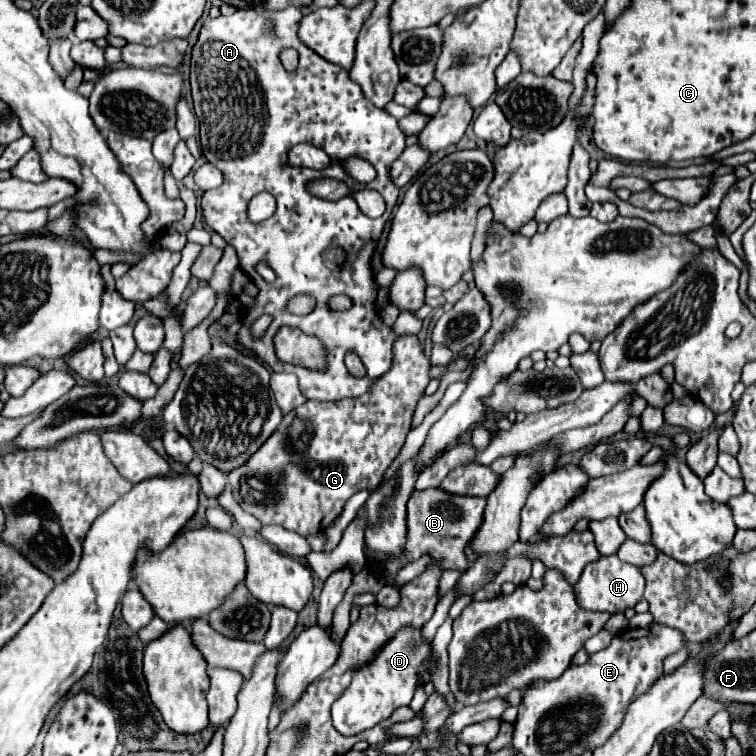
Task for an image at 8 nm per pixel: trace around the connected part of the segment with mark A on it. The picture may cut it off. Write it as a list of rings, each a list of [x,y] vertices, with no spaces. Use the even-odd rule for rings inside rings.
[[[285,7],[283,11],[261,13],[237,11],[229,17],[207,19],[203,23],[191,55],[191,93],[201,125],[201,151],[205,159],[223,173],[223,185],[203,193],[201,209],[205,211],[207,225],[237,251],[239,267],[259,289],[253,297],[253,305],[245,307],[241,315],[243,327],[237,333],[237,343],[253,351],[271,371],[281,373],[281,359],[275,355],[273,347],[275,333],[287,325],[317,337],[325,349],[325,367],[307,369],[285,363],[285,371],[297,373],[299,389],[307,399],[339,401],[365,395],[375,381],[393,367],[393,343],[397,333],[379,317],[375,305],[379,285],[373,277],[371,257],[401,191],[391,183],[389,169],[405,149],[405,133],[399,129],[395,117],[387,115],[387,111],[379,111],[363,95],[361,87],[349,79],[347,71],[327,63],[303,45],[297,37],[301,17],[297,7]],[[267,19],[275,25],[273,35],[263,35],[261,31]],[[283,47],[293,47],[299,53],[299,67],[293,73],[287,73],[279,61]],[[297,143],[311,143],[323,149],[331,165],[323,171],[289,167],[287,151]],[[347,157],[363,157],[369,161],[377,171],[377,179],[371,183],[355,181],[345,173],[343,161]],[[317,177],[343,181],[351,193],[375,189],[383,195],[387,211],[379,219],[369,219],[361,213],[353,195],[339,201],[317,199],[305,191],[307,181]],[[261,191],[269,191],[277,199],[277,209],[271,219],[251,223],[247,205],[251,197]],[[331,245],[347,251],[343,267],[327,267],[321,259],[321,253]],[[261,259],[275,271],[275,285],[267,285],[257,275],[255,263]],[[301,293],[315,297],[315,309],[303,317],[287,313],[285,305],[289,299]],[[333,295],[347,295],[353,307],[349,311],[333,311],[329,307]],[[265,313],[273,317],[273,323],[261,339],[253,339],[249,325]],[[349,349],[361,357],[367,369],[363,377],[353,377],[347,371],[343,357]]]

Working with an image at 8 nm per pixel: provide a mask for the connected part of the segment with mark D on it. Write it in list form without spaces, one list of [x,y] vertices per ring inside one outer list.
[[[403,625],[385,645],[381,645],[381,649],[369,663],[353,673],[351,685],[335,701],[335,729],[343,735],[357,735],[387,719],[397,707],[409,705],[417,685],[427,685],[429,681],[433,681],[435,663],[437,657],[433,655],[433,645],[423,637],[423,631],[419,627]]]

